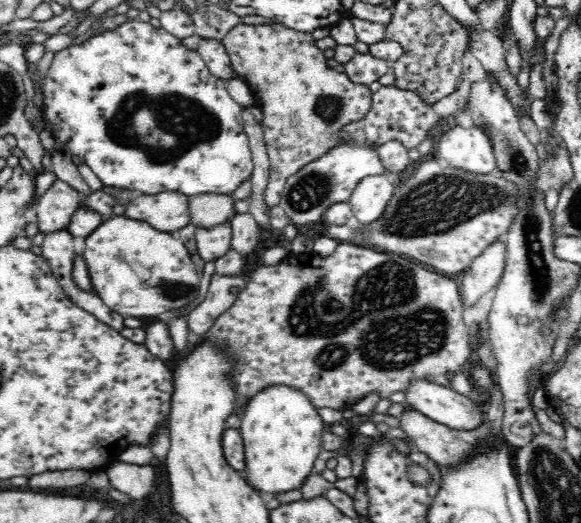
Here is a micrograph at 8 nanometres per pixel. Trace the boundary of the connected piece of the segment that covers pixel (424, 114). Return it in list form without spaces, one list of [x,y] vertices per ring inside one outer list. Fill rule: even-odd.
[[[395,86],[381,87],[377,93],[372,95],[370,109],[362,120],[359,120],[357,123],[351,121],[343,125],[340,128],[340,132],[348,136],[357,129],[361,129],[365,132],[366,142],[370,145],[376,146],[388,140],[397,139],[410,149],[421,144],[423,138],[429,134],[429,130],[440,119],[432,110],[432,106],[423,102],[418,94],[399,90]]]

